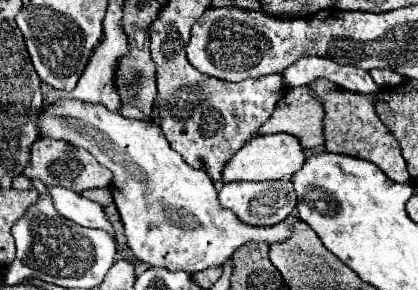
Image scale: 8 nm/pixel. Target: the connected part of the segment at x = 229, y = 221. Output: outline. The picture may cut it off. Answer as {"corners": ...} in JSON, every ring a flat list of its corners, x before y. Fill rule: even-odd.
{"corners":[[57,100,53,104,45,104,37,114,37,130,39,136,49,136,55,140,65,140,71,146,89,150,99,164,113,172,113,184,109,186,121,214,127,246,133,250,135,258,147,262,151,266,163,266,167,270,185,270,185,272,201,272,203,268,223,264,241,244,247,242,279,242,291,234,291,218,281,224,257,228,239,222,233,212,221,208,217,200,217,190,207,176,205,170,197,170,189,166,179,152,171,148,161,128,153,120,131,120,121,116,119,112,111,112,101,104,87,104,81,100]]}

